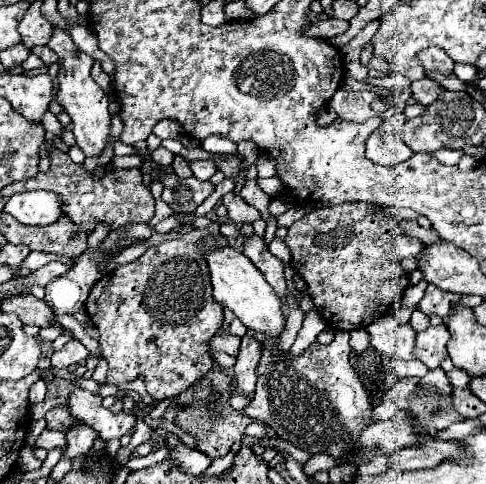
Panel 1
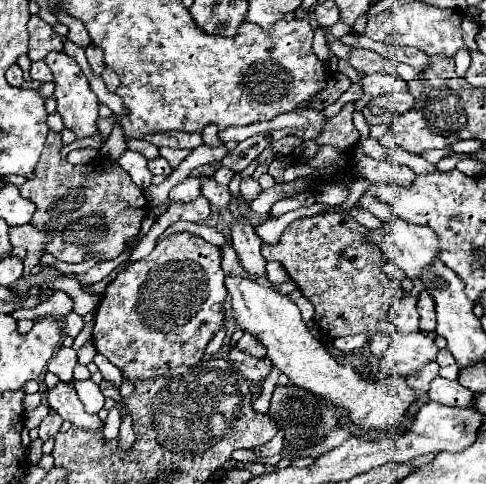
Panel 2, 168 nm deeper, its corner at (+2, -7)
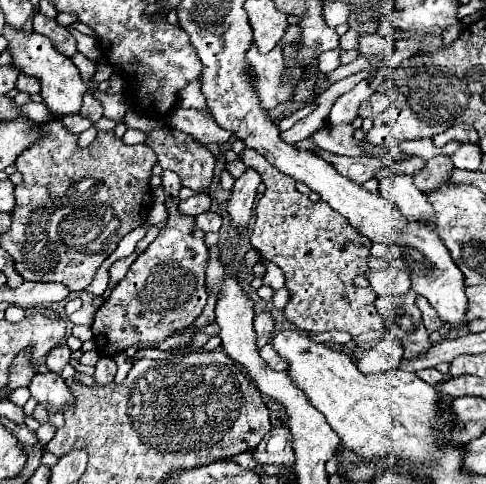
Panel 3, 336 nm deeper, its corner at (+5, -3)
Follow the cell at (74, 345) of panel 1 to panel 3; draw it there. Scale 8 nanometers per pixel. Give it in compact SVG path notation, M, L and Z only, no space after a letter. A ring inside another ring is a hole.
M58 345L46 355L46 365L52 373L62 373L64 365L70 361L70 347L68 345Z

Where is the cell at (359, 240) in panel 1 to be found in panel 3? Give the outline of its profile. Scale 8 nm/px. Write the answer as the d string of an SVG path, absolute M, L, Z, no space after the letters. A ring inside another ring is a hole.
M244 149L240 159L248 167L256 167L266 185L256 207L256 223L250 241L260 257L276 263L286 277L288 303L284 317L308 333L348 331L352 339L358 339L366 333L384 331L382 317L374 307L376 293L372 289L358 289L352 283L356 275L368 269L370 239L350 227L342 215L330 211L328 203L312 203L296 189L294 179L282 175L256 151Z

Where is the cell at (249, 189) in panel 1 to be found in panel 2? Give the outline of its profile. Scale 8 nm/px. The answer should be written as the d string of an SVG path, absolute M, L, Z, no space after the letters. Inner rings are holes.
M245 177L245 179L241 181L241 195L243 195L247 201L253 201L259 193L261 193L261 187L259 187L259 183L257 183L255 179Z

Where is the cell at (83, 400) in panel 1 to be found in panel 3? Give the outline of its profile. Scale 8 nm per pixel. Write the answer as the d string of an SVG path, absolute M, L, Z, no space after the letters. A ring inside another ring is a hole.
M52 371L36 373L28 389L32 397L36 397L38 403L46 403L50 411L62 411L66 405L70 405L70 391L64 379Z

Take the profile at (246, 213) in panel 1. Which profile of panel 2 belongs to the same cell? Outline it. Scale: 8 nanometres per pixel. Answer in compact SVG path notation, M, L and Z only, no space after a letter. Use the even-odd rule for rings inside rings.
M201 177L201 195L205 195L209 199L211 207L217 211L227 209L231 203L231 195L229 195L227 187L215 183L211 177Z

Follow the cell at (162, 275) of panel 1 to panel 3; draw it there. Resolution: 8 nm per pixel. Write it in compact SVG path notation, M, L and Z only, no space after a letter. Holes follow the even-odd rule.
M172 171L162 173L162 187L166 195L168 219L160 235L150 247L134 261L126 277L114 289L102 307L94 315L92 333L100 345L100 353L114 355L130 345L152 347L164 341L172 331L190 325L206 305L206 261L208 249L204 245L204 231L194 223L192 215L184 215L178 209L178 193L182 189L180 179Z

